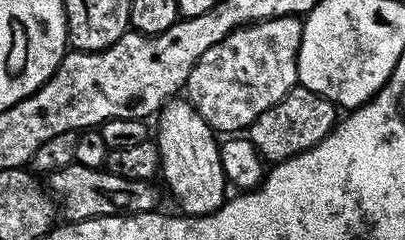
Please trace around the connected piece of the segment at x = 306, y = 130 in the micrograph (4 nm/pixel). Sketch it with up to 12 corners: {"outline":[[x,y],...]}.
{"outline":[[295,86],[248,127],[266,162],[298,156],[334,129],[339,109]]}

